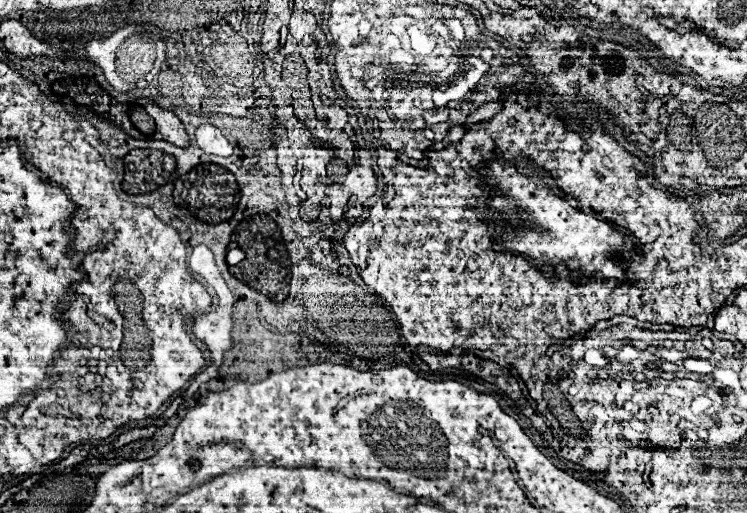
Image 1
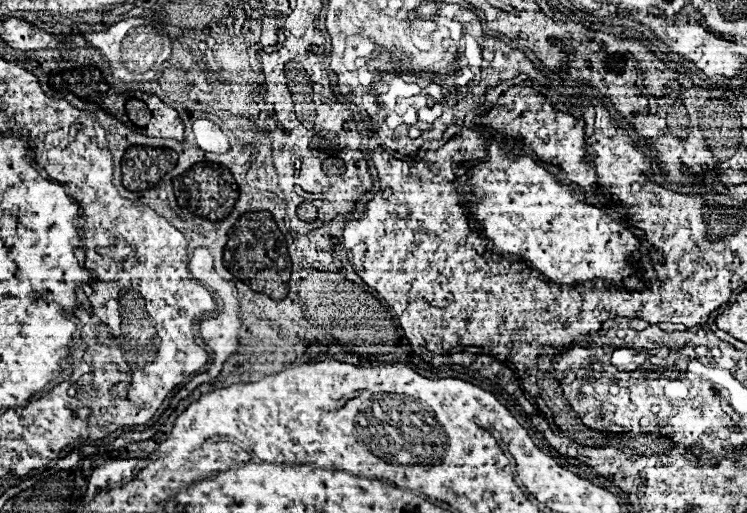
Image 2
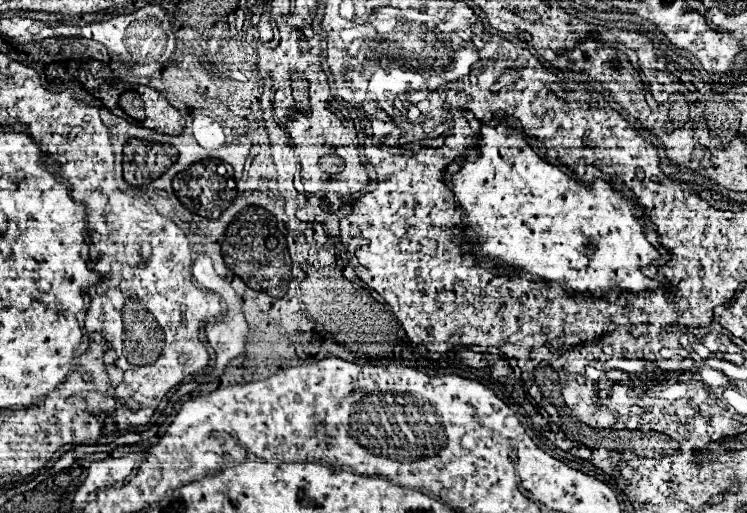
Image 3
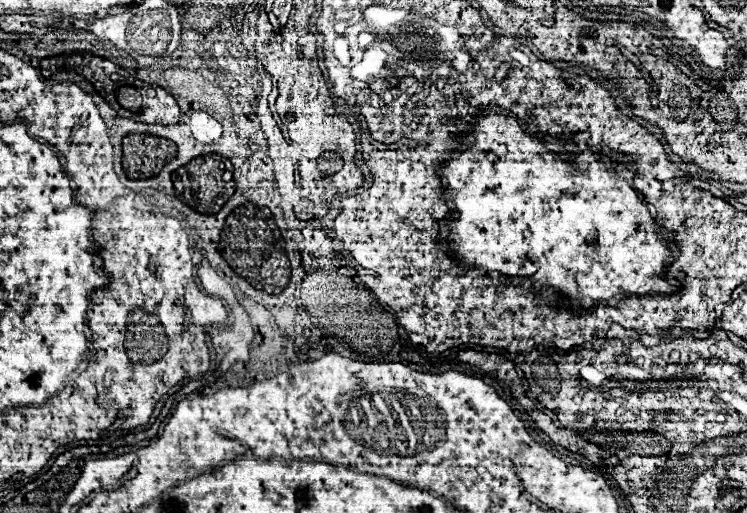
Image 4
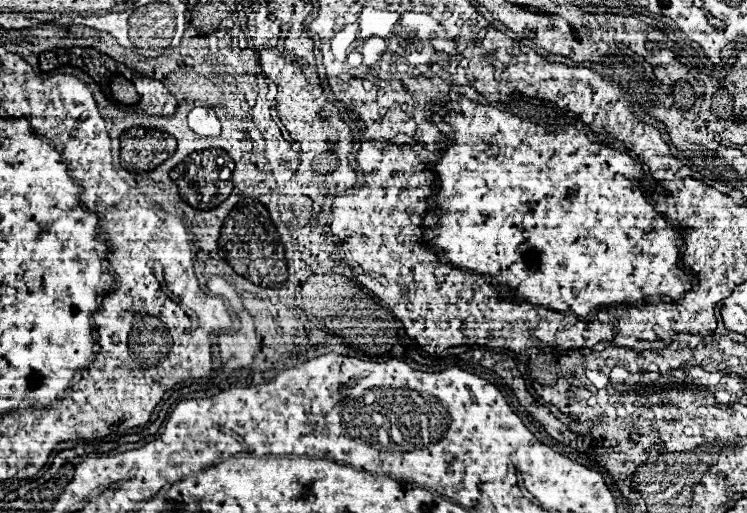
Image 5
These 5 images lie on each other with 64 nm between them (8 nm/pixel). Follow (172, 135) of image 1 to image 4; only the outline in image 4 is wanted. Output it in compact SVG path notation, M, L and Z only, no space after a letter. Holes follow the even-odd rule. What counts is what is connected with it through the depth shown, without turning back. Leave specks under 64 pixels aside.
M138 82L138 84L140 84L142 100L144 100L140 122L146 122L146 124L178 124L180 122L178 104L166 90L146 82Z

